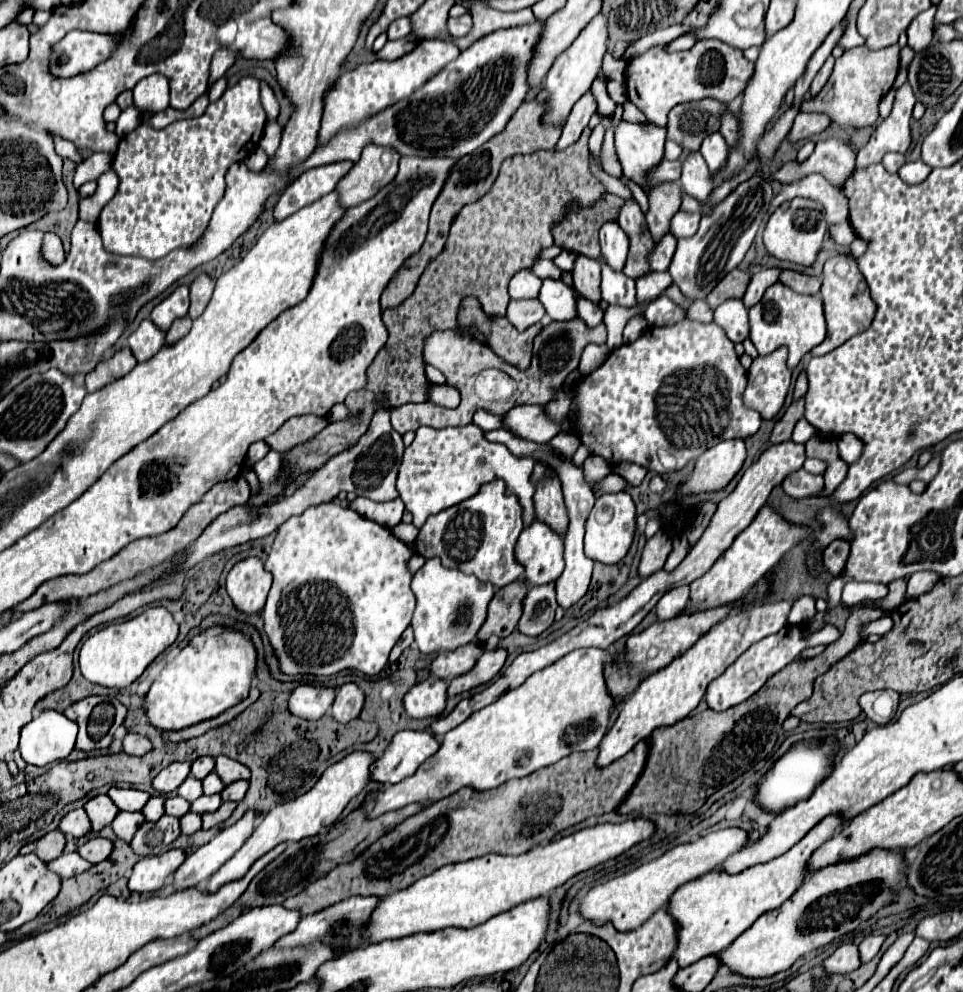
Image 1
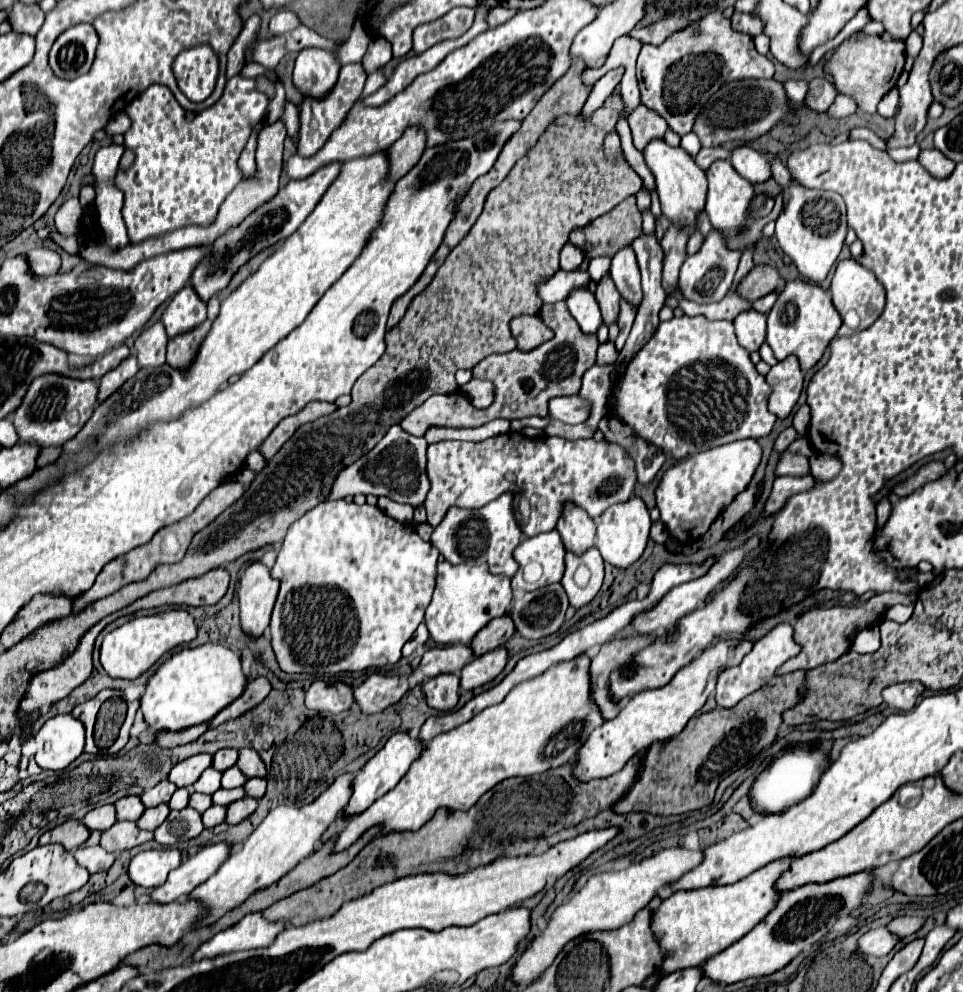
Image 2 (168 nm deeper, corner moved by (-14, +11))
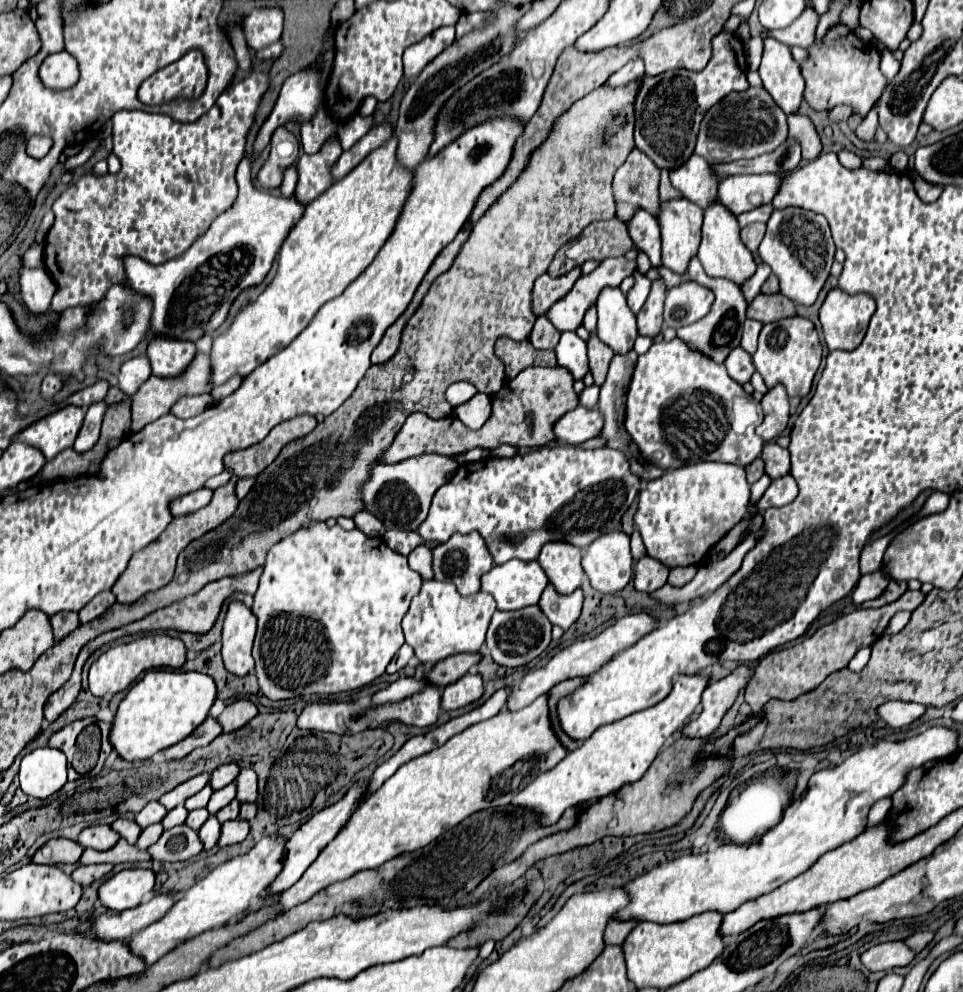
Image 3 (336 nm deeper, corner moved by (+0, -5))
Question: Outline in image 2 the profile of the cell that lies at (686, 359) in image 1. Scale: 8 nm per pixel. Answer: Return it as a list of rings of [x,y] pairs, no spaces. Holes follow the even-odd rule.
[[[681,316],[669,322],[661,322],[655,336],[639,350],[639,354],[635,354],[627,372],[623,374],[623,378],[619,378],[619,384],[615,386],[615,412],[639,436],[643,436],[655,446],[663,446],[663,436],[667,432],[673,432],[675,428],[675,438],[679,440],[681,450],[677,454],[681,454],[683,458],[735,440],[757,440],[767,436],[777,418],[767,410],[767,402],[757,402],[766,399],[763,395],[759,396],[759,392],[769,390],[771,388],[765,378],[755,370],[749,352],[739,346],[733,322],[711,322],[703,316]]]

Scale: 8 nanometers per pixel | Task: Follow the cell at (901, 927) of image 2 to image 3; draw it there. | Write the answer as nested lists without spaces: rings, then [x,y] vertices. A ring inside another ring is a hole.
[[[917,932],[909,938],[905,938],[903,942],[913,950],[913,952],[921,952],[929,942],[933,940],[933,932]]]

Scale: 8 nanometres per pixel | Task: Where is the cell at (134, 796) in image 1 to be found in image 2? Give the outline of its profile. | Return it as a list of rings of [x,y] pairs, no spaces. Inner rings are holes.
[[[161,780],[155,788],[145,790],[141,794],[141,802],[145,804],[145,808],[155,808],[159,804],[167,804],[171,800],[171,796],[173,796],[175,790],[177,790],[175,784],[171,784],[169,780]]]

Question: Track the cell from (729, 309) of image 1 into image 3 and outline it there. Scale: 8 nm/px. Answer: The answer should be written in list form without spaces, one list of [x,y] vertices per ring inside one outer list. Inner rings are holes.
[[[741,346],[733,348],[733,352],[729,352],[729,356],[725,360],[725,368],[727,368],[729,376],[733,376],[733,380],[739,384],[749,382],[751,374],[755,372],[755,366],[751,362],[751,354],[747,354]]]

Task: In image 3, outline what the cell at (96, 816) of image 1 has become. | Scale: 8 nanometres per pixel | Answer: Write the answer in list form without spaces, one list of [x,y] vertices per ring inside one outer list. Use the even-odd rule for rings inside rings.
[[[125,818],[115,820],[115,822],[111,824],[111,828],[113,828],[121,838],[129,840],[129,844],[135,844],[135,840],[137,840],[137,836],[139,836],[139,832],[141,832],[141,828],[139,828],[133,820],[125,820]]]

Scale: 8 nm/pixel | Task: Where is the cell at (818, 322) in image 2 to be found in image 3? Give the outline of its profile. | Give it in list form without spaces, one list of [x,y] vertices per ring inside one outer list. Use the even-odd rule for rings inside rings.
[[[791,316],[765,324],[759,336],[757,352],[753,354],[753,364],[763,376],[767,388],[773,388],[777,382],[781,382],[789,396],[805,396],[811,390],[813,376],[821,364],[821,342],[813,322],[803,316]]]

